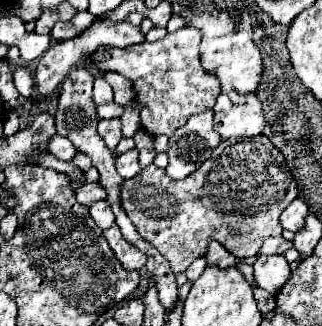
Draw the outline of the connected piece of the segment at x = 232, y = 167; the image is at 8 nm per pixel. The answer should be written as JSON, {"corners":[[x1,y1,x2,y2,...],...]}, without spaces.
{"corners":[[263,134,253,138,223,140,215,148,215,154,207,162,203,162,199,170,183,180,171,180,167,178,163,168,149,164,137,176,123,180,121,184,121,208,135,224,139,236,155,246,169,260,175,276,183,274,195,258,205,256,207,244,211,240,221,242,235,258,257,256,265,238,279,236,283,232,283,228,279,226,279,214,297,196,297,182,289,174,283,154,271,142,267,142,267,136]]}

